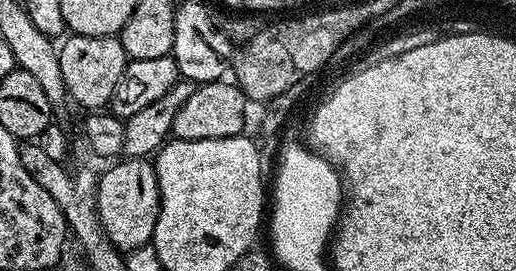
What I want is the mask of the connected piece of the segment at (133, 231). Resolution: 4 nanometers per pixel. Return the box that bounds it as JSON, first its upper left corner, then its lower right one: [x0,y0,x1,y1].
[97,158,159,254]

